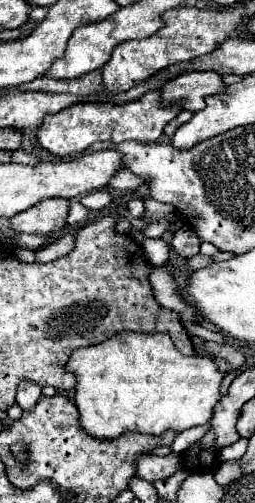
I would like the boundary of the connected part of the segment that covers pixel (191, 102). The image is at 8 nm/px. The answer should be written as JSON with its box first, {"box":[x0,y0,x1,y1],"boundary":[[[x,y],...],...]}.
{"box":[161,71,225,113],"boundary":[[[189,71],[171,79],[161,87],[161,107],[179,107],[191,113],[205,107],[205,97],[223,93],[225,85],[219,73],[213,71]]]}

